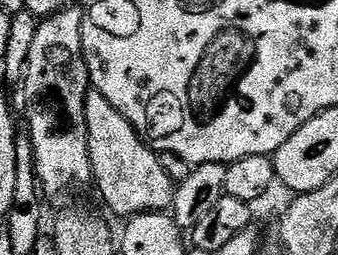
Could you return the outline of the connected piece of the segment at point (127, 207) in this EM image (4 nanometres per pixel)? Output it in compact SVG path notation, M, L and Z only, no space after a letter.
M97 91L86 94L86 122L90 165L94 169L92 181L98 184L100 192L106 193L107 207L121 219L136 217L139 213L169 210L174 203L176 181L162 166L163 158L143 141L132 123L128 123L128 119Z

